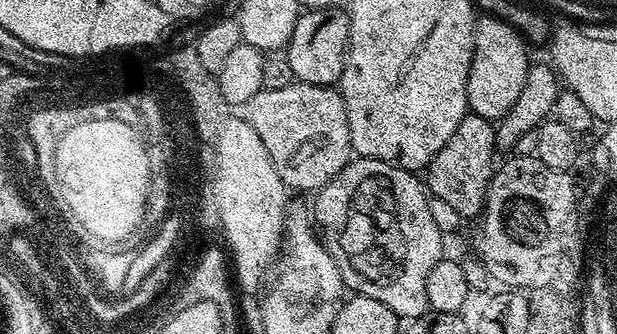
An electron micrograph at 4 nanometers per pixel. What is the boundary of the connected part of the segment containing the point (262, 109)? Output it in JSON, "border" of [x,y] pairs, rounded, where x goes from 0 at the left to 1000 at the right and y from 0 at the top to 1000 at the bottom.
{"border":[[[483,240],[468,263],[428,266],[400,305],[397,350],[410,395],[423,407],[423,431],[429,431],[429,455],[442,479],[442,503],[449,503],[449,527],[473,572],[522,569],[572,470],[559,299],[548,266]]]}

